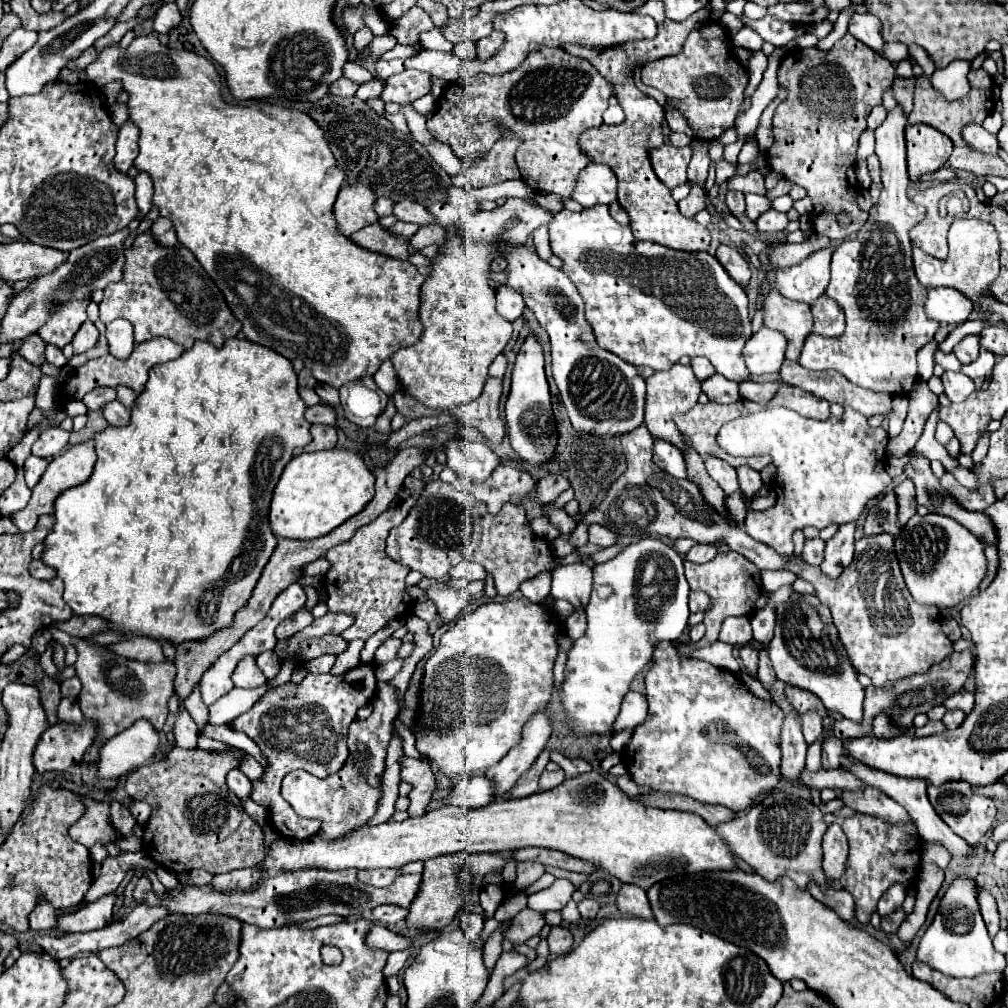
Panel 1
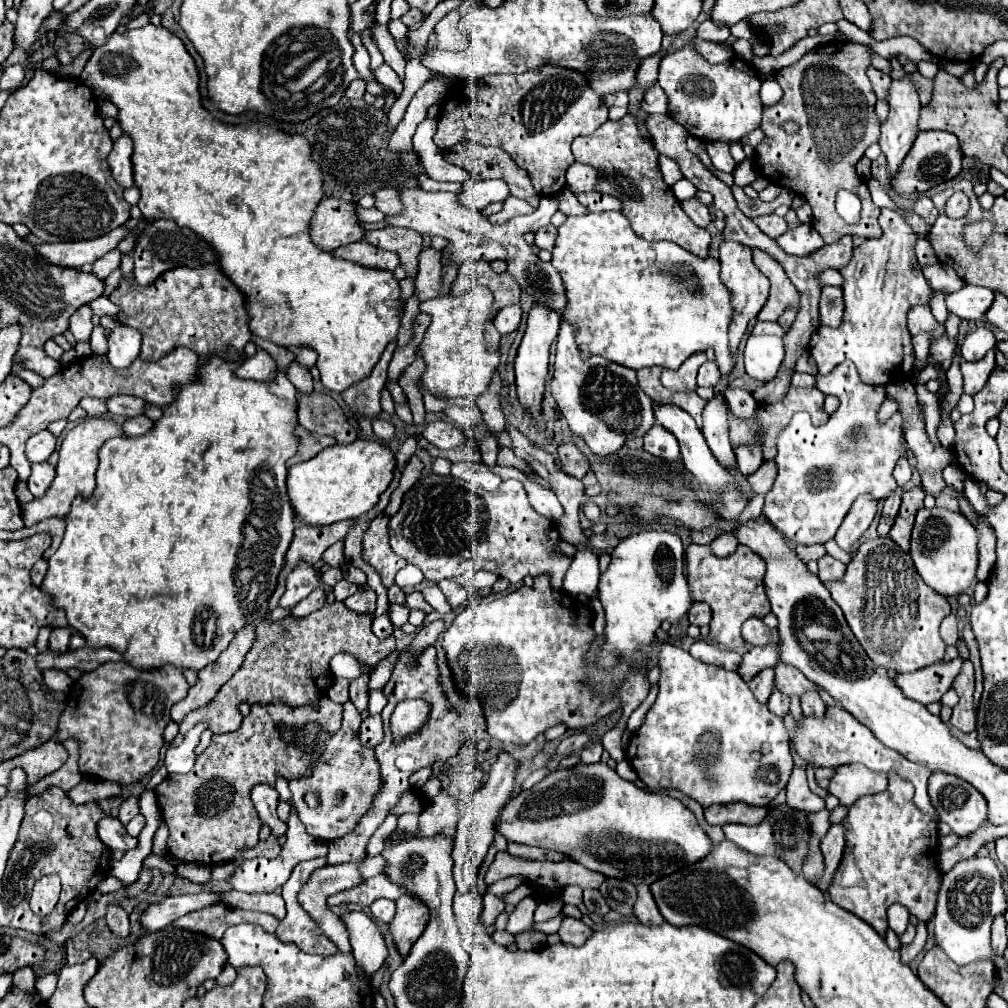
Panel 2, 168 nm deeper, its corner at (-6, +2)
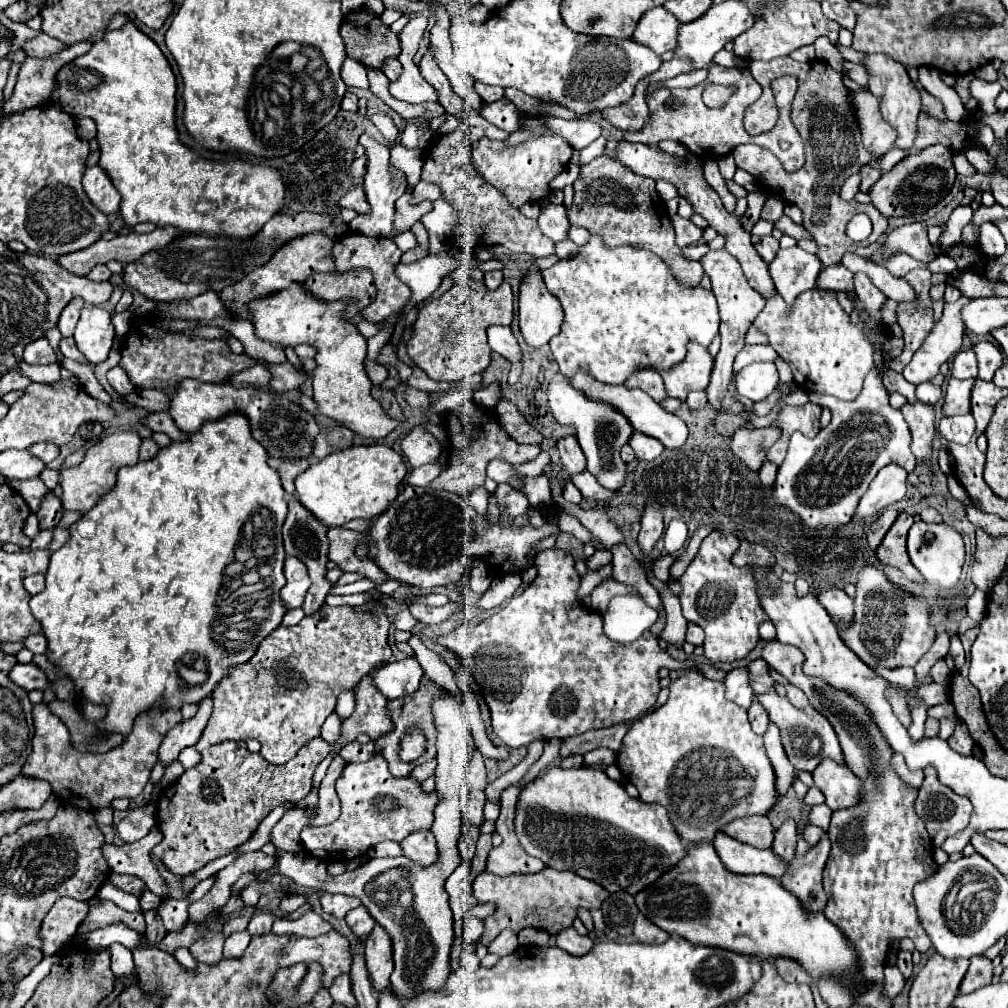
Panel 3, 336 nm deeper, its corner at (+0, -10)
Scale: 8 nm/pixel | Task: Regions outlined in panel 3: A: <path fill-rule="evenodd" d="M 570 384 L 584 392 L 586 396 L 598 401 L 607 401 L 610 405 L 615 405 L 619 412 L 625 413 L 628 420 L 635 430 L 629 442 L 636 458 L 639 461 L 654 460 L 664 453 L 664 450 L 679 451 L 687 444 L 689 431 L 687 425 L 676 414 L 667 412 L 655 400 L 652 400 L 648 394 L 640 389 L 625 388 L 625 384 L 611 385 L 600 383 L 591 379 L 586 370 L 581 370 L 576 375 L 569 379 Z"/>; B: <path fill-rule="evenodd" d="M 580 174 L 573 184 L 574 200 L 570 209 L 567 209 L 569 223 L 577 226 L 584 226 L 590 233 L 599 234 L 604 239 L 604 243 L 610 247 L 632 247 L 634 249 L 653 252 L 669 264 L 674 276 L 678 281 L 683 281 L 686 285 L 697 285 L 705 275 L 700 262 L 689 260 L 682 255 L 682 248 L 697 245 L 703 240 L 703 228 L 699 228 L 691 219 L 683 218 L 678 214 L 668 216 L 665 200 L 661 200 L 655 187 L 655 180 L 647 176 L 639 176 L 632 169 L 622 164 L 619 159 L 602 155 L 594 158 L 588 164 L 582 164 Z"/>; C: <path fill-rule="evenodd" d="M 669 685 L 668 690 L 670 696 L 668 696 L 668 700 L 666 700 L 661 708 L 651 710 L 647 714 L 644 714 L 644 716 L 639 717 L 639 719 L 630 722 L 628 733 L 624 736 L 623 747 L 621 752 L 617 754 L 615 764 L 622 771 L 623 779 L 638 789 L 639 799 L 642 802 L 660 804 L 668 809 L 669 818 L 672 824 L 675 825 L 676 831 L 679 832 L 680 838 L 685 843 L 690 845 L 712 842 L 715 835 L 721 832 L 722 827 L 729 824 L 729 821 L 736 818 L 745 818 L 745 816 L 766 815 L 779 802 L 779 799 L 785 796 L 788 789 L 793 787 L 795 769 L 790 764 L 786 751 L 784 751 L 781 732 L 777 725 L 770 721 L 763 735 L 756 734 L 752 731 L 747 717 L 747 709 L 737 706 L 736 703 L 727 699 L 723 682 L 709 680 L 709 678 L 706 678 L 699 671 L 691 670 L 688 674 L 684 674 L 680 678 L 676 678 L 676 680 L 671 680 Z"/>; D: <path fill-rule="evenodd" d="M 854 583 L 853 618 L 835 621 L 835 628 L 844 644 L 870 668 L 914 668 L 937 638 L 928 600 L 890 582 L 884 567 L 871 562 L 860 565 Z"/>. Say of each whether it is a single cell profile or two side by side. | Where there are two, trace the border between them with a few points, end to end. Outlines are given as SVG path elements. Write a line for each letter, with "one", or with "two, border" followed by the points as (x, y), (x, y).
A: two, border (635, 431), (651, 435), (665, 448)
B: two, border (671, 217), (670, 223), (674, 230), (674, 240), (681, 249)
C: two, border (763, 735), (762, 741), (765, 754), (773, 767), (776, 788), (780, 797)
D: one

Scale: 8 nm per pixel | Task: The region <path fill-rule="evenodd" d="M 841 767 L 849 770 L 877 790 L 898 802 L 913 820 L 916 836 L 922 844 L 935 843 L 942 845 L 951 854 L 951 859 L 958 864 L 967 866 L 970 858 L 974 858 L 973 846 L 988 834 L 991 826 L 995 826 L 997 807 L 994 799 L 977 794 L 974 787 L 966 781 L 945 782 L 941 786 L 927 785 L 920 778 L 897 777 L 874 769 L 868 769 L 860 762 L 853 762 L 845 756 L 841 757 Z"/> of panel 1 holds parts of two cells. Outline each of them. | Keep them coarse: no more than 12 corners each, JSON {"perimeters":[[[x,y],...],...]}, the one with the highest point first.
{"perimeters":[[[841,757],[841,767],[898,802],[922,844],[944,846],[964,866],[973,846],[944,823],[927,783],[868,769]],[[966,781],[927,785],[929,802],[969,846],[995,826],[994,799]]]}

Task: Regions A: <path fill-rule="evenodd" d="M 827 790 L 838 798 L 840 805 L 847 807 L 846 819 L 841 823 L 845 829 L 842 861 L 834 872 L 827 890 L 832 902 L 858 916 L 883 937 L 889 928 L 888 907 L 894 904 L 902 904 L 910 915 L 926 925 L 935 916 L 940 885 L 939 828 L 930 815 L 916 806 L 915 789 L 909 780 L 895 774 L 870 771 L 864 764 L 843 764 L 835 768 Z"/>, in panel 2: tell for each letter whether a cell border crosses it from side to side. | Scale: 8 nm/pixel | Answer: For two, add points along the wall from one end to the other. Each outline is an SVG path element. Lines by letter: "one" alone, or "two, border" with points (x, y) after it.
A: two, border (888, 774), (887, 785), (883, 791), (861, 795), (846, 806)

